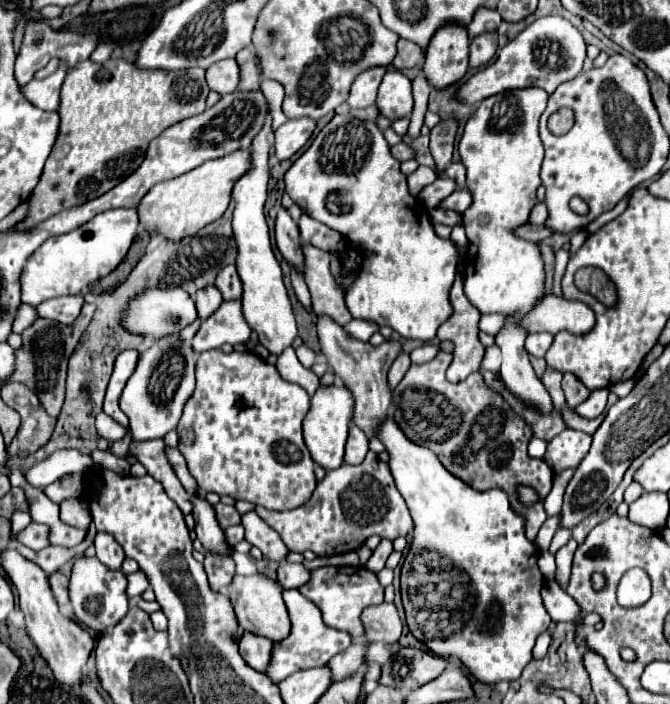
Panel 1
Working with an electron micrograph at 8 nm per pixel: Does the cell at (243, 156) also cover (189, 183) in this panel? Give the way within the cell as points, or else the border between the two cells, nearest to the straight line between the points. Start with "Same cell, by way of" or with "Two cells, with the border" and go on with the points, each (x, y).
Same cell, by way of (216, 176)

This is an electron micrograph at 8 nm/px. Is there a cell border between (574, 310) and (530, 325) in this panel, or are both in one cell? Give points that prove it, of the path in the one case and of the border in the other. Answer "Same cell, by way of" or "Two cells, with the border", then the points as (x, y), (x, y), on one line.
Same cell, by way of (552, 315)

